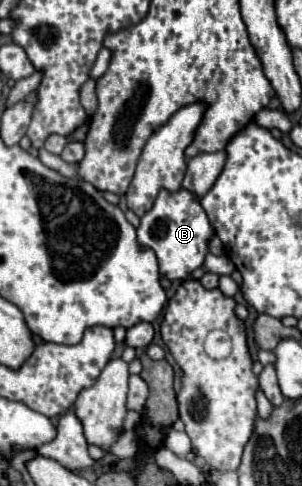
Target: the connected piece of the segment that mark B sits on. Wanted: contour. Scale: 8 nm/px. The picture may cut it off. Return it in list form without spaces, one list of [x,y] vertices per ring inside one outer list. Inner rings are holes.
[[[162,190],[152,206],[142,218],[138,226],[138,244],[140,248],[150,248],[156,252],[160,264],[160,276],[168,280],[186,280],[192,270],[200,268],[204,256],[208,252],[208,242],[214,236],[210,220],[202,210],[200,202],[186,190],[166,192]]]

